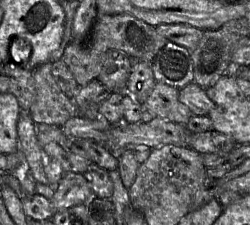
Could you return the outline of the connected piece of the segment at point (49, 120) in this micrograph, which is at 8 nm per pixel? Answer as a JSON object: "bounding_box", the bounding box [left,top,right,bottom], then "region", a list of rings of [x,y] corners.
{"bounding_box":[29,60,77,127],"region":[[[49,60],[33,71],[35,80],[35,98],[29,114],[35,124],[45,123],[62,127],[70,118],[77,116],[77,106],[73,99],[68,98],[59,88],[52,76],[53,60]]]}

